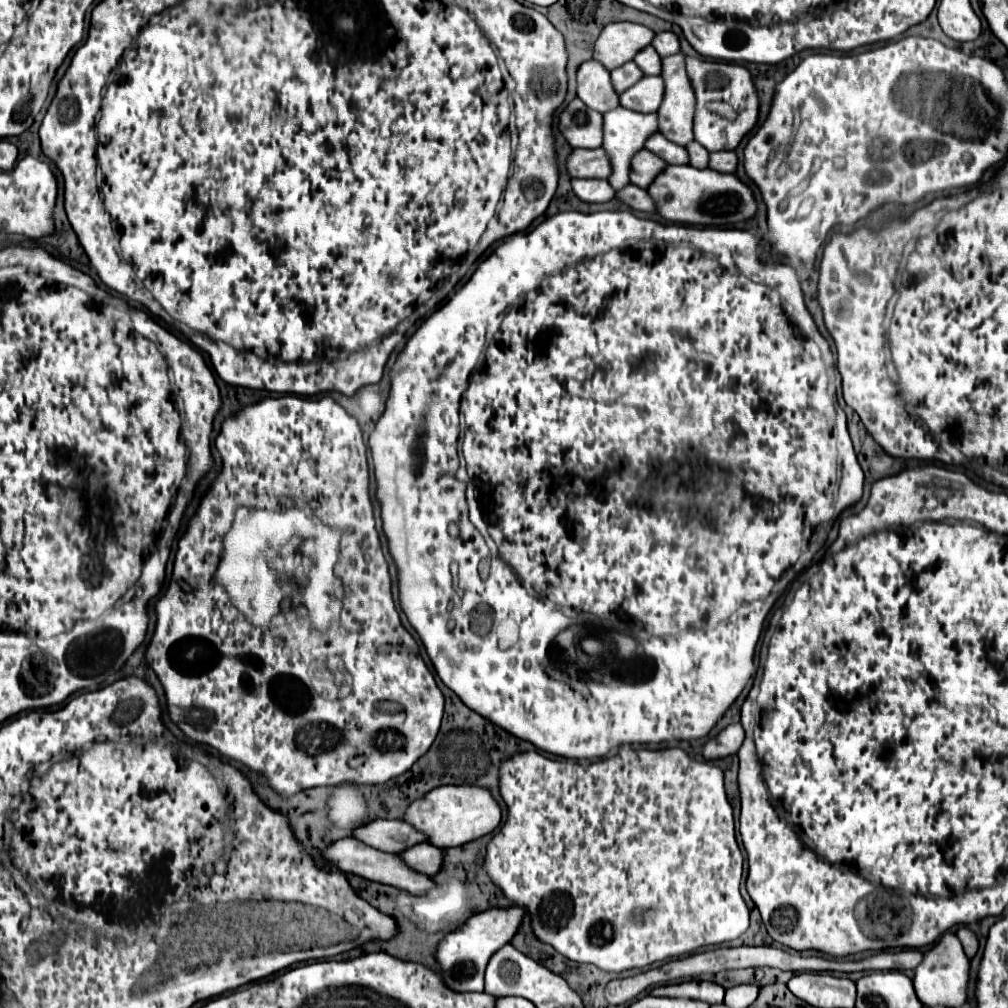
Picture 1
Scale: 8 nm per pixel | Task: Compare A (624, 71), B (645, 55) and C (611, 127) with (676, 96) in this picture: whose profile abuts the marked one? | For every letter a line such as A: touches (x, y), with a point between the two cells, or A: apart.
A: apart
B: touches (661, 66)
C: touches (657, 121)

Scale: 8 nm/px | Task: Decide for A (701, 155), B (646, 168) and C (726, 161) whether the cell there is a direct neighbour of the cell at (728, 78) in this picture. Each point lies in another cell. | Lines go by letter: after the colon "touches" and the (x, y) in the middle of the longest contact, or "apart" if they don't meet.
A: touches (701, 145)
B: apart
C: touches (721, 150)

